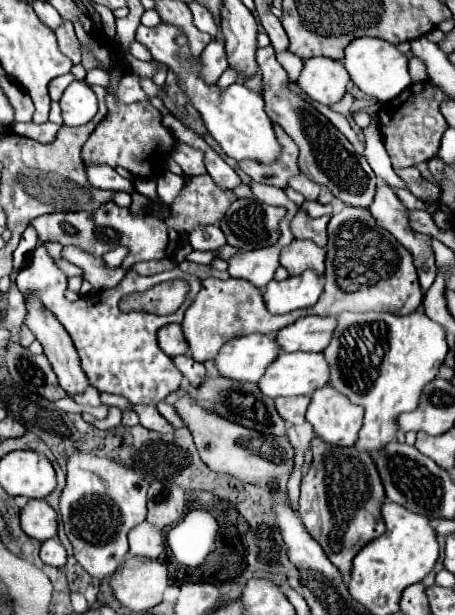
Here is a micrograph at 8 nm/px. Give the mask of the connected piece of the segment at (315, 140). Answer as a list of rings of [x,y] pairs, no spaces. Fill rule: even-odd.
[[[273,46],[257,50],[257,64],[263,76],[261,96],[265,100],[265,110],[273,124],[279,124],[299,146],[301,172],[307,174],[311,180],[327,186],[333,192],[333,196],[337,196],[345,204],[363,208],[371,206],[377,188],[377,176],[371,170],[369,162],[359,152],[355,152],[351,142],[321,112],[317,112],[299,94],[289,90],[289,76],[285,68],[277,62]]]

